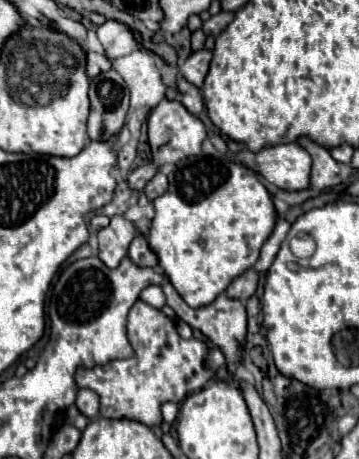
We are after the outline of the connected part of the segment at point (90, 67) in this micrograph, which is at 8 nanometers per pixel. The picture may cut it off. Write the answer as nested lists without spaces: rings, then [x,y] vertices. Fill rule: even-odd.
[[[88,52],[88,58],[86,58],[86,72],[90,78],[102,74],[102,72],[108,72],[112,68],[112,62],[104,56],[104,54],[96,54],[96,52]]]

